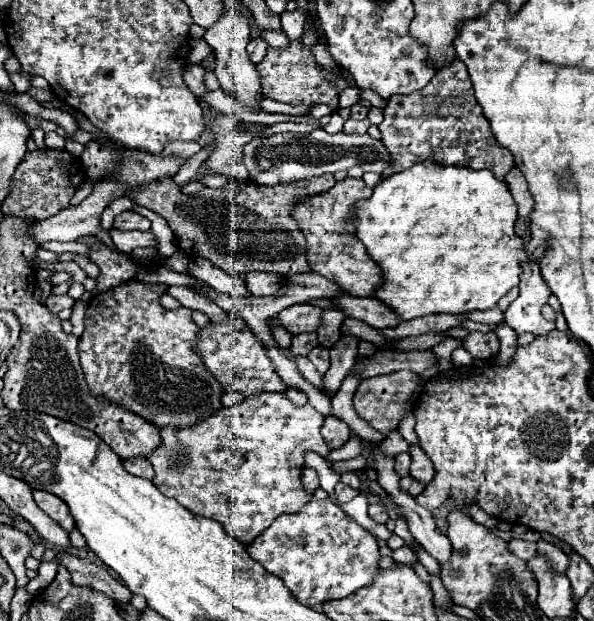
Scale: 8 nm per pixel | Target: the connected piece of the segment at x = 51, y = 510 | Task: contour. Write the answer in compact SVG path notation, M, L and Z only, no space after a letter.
M33 490L33 500L61 528L65 528L65 530L73 530L75 528L73 516L69 516L69 506L63 500L59 500L57 496L53 496L51 492L45 492L45 490Z

